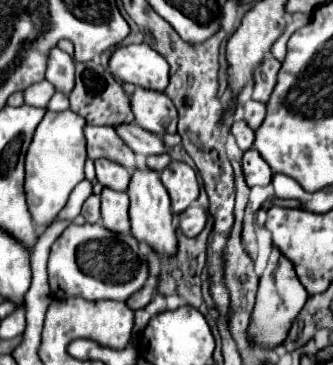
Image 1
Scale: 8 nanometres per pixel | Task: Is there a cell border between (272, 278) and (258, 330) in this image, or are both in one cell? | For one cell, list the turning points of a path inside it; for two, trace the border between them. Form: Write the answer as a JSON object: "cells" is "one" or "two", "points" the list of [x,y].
{"cells":"one","points":[[266,304]]}

